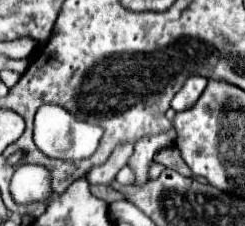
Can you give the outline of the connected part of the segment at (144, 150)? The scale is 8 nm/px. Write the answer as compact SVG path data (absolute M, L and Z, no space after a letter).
M174 129L168 131L168 133L162 133L162 135L150 135L150 137L142 137L140 141L136 141L134 145L134 155L130 157L130 167L132 171L136 173L136 183L144 183L148 181L148 165L154 157L154 153L162 147L170 147L174 143Z

